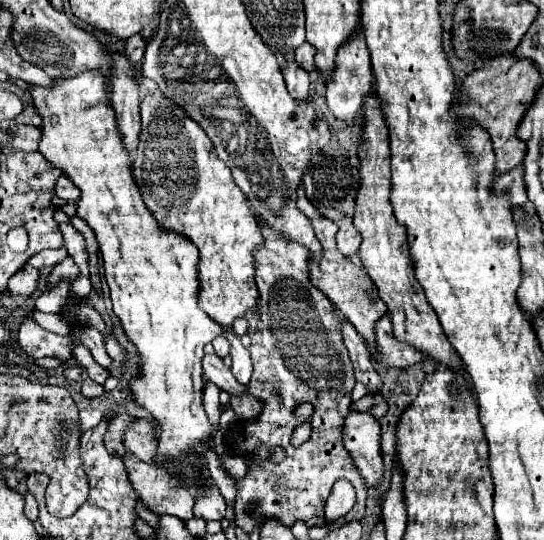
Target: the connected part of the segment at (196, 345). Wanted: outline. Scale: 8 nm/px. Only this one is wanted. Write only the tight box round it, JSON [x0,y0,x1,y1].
[29,71,239,473]

